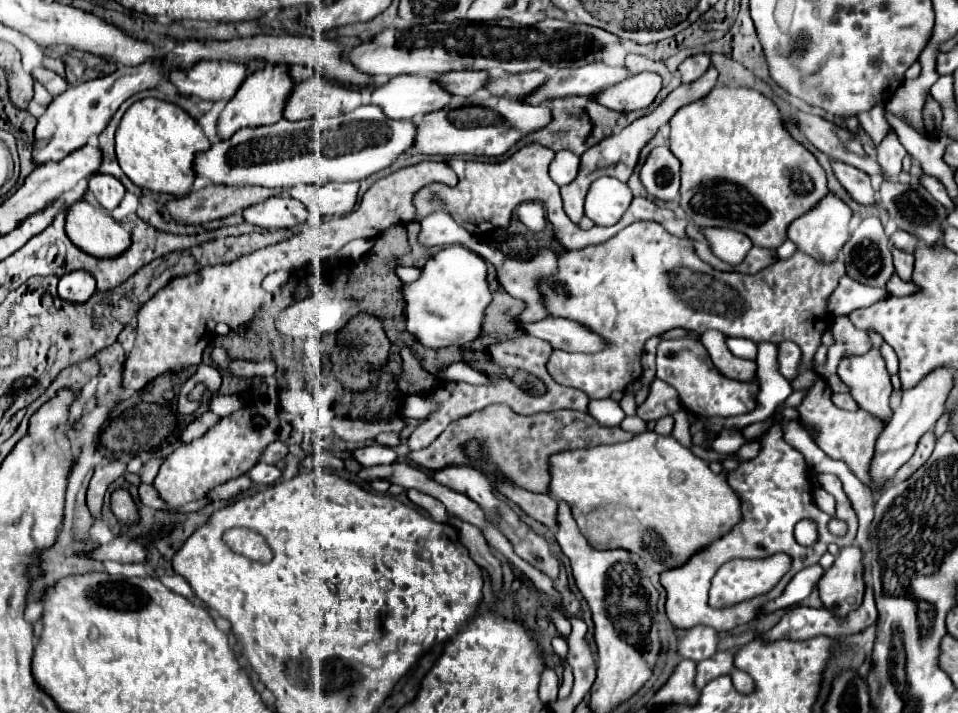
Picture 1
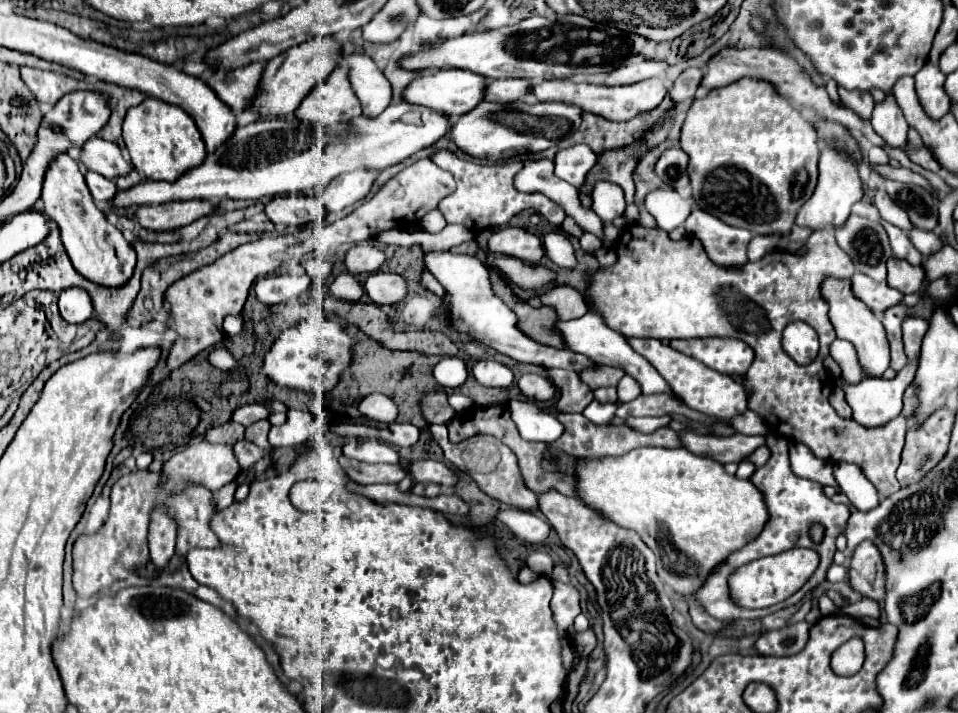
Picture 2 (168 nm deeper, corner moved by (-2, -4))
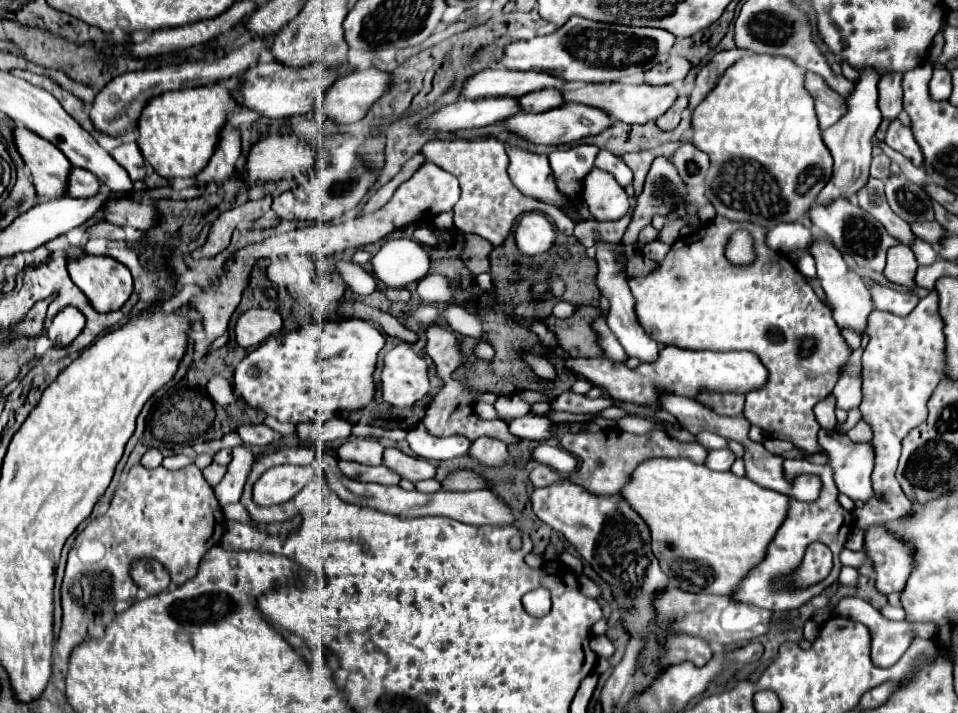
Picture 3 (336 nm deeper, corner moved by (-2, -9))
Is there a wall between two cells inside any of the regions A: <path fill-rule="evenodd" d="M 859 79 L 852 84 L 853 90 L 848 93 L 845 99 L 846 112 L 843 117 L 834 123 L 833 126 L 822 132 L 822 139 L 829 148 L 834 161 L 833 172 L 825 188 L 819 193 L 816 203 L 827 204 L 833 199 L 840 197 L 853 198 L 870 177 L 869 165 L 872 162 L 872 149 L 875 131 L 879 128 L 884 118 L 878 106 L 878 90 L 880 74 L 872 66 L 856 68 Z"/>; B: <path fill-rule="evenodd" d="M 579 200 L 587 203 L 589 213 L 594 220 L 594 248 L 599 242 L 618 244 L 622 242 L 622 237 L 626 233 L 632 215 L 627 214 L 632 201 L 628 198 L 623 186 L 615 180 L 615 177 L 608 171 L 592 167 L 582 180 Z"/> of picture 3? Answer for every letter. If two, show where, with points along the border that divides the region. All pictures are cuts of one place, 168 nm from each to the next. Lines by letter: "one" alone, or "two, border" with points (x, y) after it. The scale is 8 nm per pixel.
A: one
B: two, border (626, 214), (617, 220), (594, 220)

